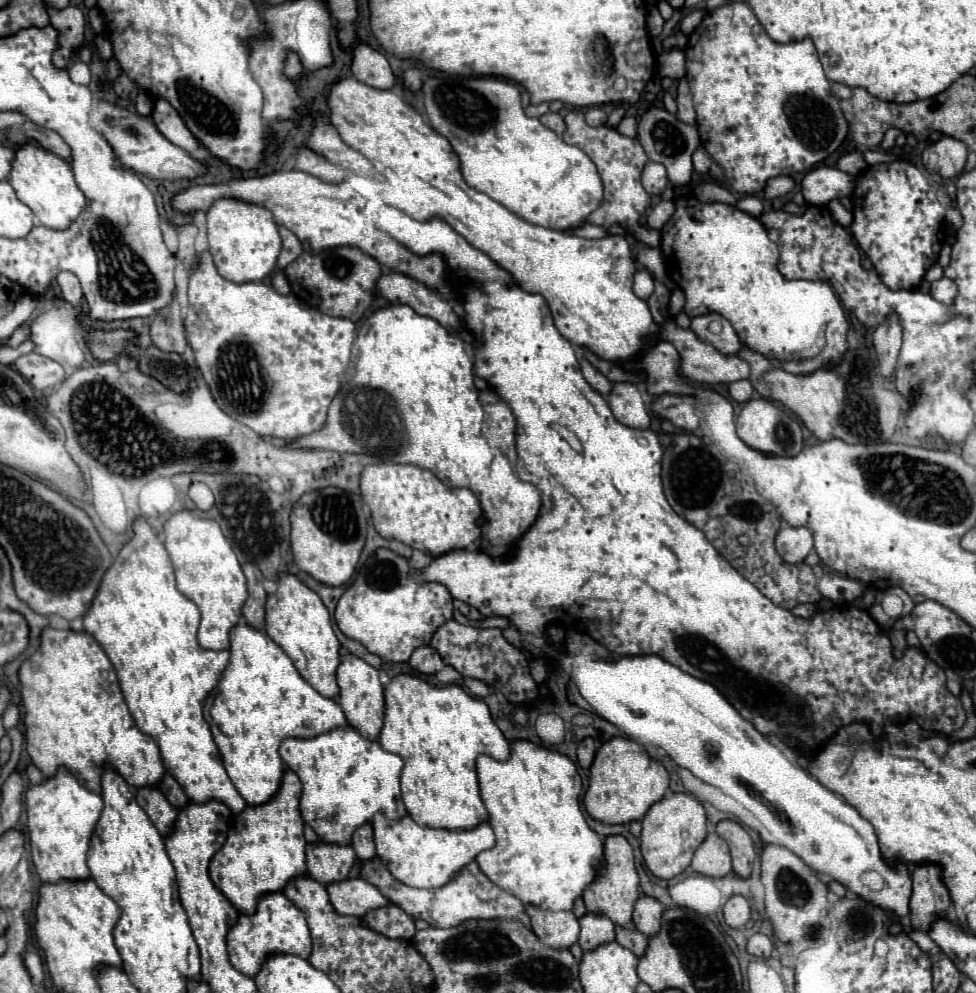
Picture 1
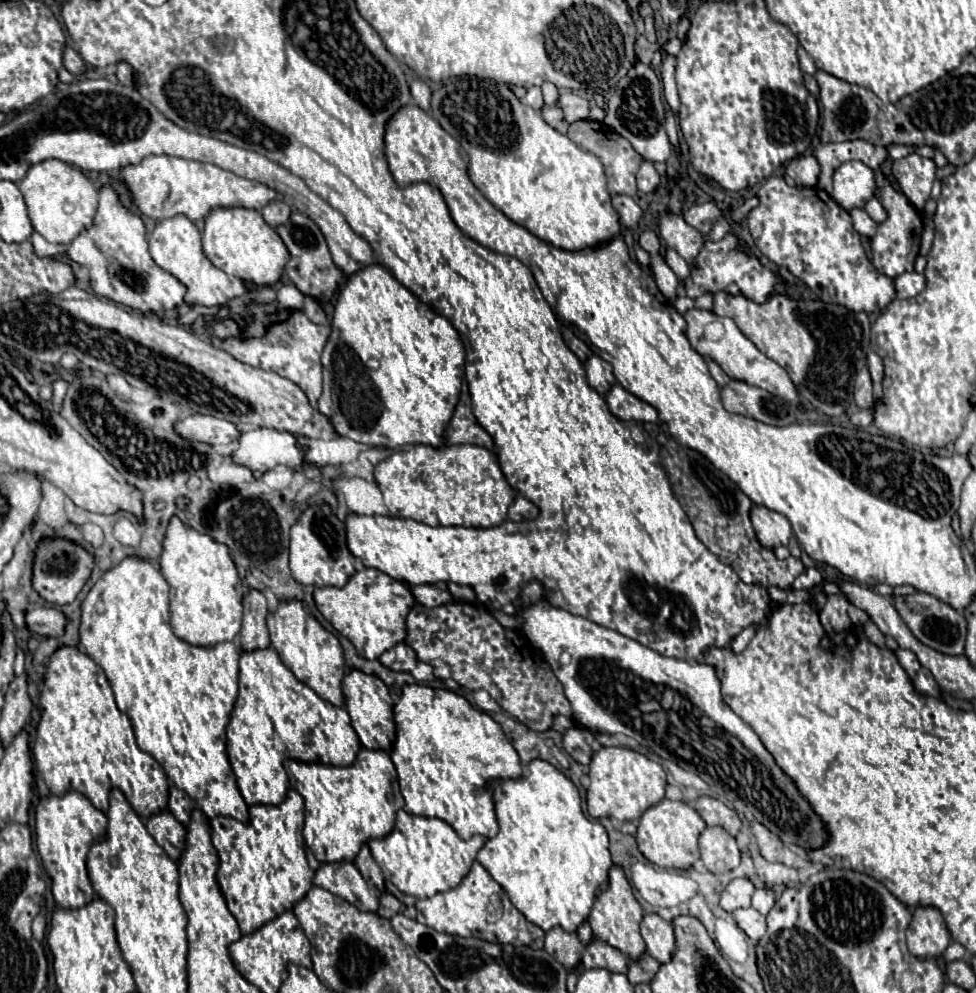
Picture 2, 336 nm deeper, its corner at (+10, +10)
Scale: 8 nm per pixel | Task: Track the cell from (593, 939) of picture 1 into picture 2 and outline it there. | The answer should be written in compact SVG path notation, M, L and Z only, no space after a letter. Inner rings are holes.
M593 940L585 952L583 952L583 968L585 970L595 970L595 968L605 968L609 972L619 972L619 974L627 974L627 958L615 950L613 946L601 942L601 940Z

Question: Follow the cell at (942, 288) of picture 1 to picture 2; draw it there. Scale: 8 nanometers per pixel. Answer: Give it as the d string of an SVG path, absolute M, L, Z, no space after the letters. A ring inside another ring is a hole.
M905 272L897 276L893 282L895 282L897 298L913 298L925 288L925 276L917 272Z

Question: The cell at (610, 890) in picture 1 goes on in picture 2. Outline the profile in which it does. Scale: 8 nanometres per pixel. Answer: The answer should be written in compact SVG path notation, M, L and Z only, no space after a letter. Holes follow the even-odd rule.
M613 866L611 872L609 872L609 884L601 886L601 890L597 894L597 900L595 900L595 906L591 910L591 916L589 916L589 924L593 928L595 938L599 938L605 944L617 948L629 960L639 960L645 954L645 950L647 950L645 942L641 938L641 932L639 932L643 914L645 912L639 906L637 898L633 896L633 888L631 888L625 872L621 868L617 868L617 866Z

